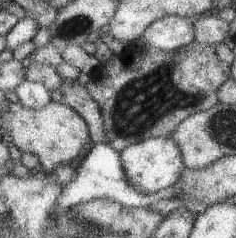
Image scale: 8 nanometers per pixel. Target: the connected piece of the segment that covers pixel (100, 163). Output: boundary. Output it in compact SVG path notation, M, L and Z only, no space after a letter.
M95 142L89 153L79 163L76 176L64 184L62 192L57 196L57 199L54 199L52 211L61 212L62 210L72 208L75 204L82 204L99 198L110 199L119 205L134 208L145 208L160 199L177 198L174 195L176 192L174 183L152 194L142 194L140 191L135 190L134 187L131 187L126 181L126 175L122 170L120 152L115 151L107 143Z

